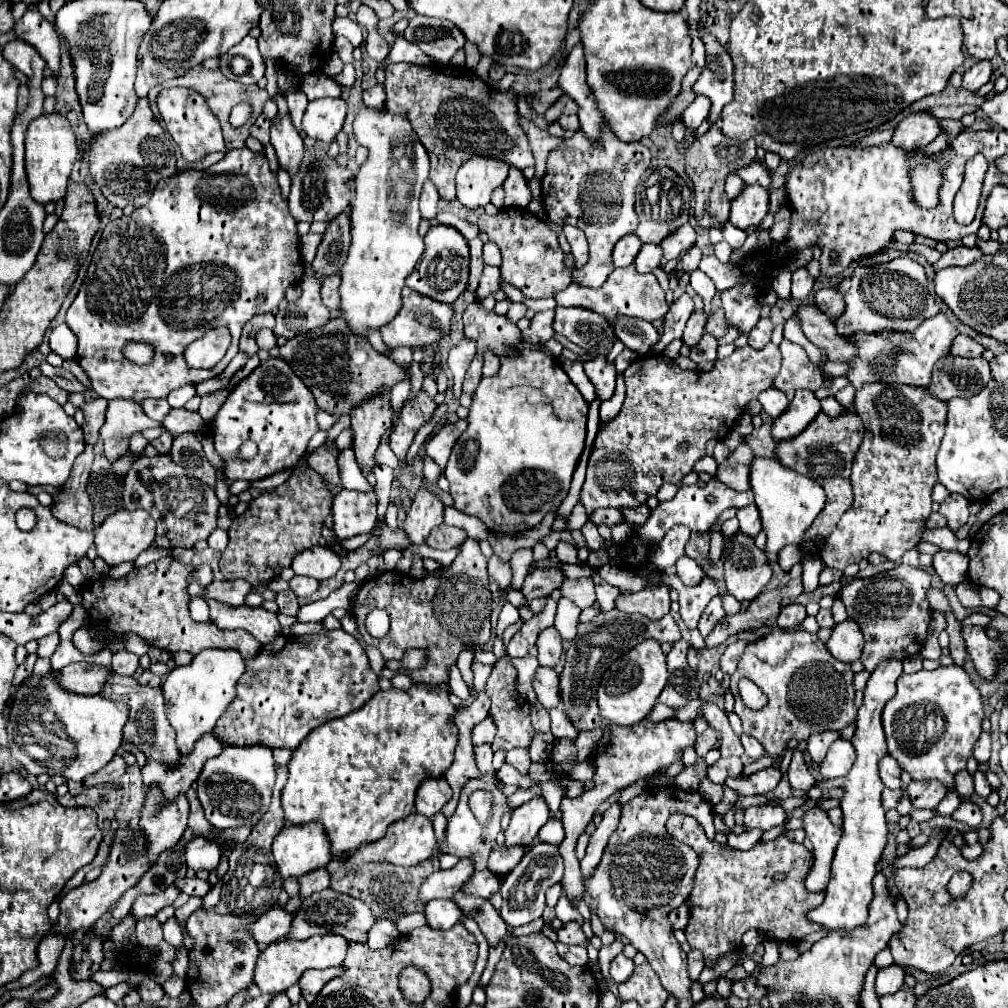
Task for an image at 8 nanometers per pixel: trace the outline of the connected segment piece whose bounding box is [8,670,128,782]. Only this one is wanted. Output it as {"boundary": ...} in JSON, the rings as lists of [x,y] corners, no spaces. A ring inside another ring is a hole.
{"boundary":[[[50,670],[44,676],[28,676],[24,680],[24,684],[18,688],[16,698],[12,702],[12,714],[8,720],[8,746],[12,756],[22,764],[22,768],[32,774],[32,776],[40,776],[40,774],[60,774],[66,780],[84,780],[88,774],[98,772],[100,768],[104,768],[116,754],[116,750],[120,748],[122,742],[122,728],[128,720],[128,708],[122,702],[110,702],[102,696],[78,696],[78,694],[70,694],[66,690],[62,690],[54,678],[50,676],[54,670]],[[30,704],[44,704],[44,710],[50,710],[56,720],[64,726],[64,732],[68,734],[68,738],[74,742],[78,752],[56,752],[56,746],[48,746],[48,744],[38,744],[38,736],[22,736],[22,720],[24,722],[32,722],[32,718],[38,718],[38,714],[30,714]],[[18,738],[28,738],[28,742],[32,744],[24,744],[18,746]]]}

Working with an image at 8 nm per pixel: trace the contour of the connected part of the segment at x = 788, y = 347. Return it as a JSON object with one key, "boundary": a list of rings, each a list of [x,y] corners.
{"boundary":[[[782,340],[782,370],[774,378],[774,388],[782,390],[788,400],[794,398],[794,392],[804,388],[816,392],[822,386],[822,372],[808,360],[806,352],[788,340]]]}

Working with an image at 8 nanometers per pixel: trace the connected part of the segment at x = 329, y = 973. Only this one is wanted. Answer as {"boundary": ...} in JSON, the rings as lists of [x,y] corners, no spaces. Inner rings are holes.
{"boundary":[[[338,966],[338,968],[326,968],[326,970],[314,970],[314,972],[304,972],[302,974],[302,980],[298,982],[300,988],[302,988],[302,998],[312,1004],[314,998],[318,996],[318,992],[322,990],[322,984],[330,982],[334,976],[342,974],[344,972],[344,966]]]}

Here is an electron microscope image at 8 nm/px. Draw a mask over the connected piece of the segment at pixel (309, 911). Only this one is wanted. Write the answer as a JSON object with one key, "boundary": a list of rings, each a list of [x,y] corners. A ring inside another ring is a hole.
{"boundary":[[[328,888],[328,890],[312,894],[310,898],[302,898],[302,910],[294,916],[290,938],[306,940],[310,936],[320,934],[320,930],[324,930],[324,932],[340,934],[348,942],[364,944],[368,938],[368,932],[374,924],[376,924],[376,918],[370,912],[370,908],[366,904],[362,904],[362,900],[356,900],[352,896],[346,896],[346,894],[340,894],[340,892],[334,892]]]}

